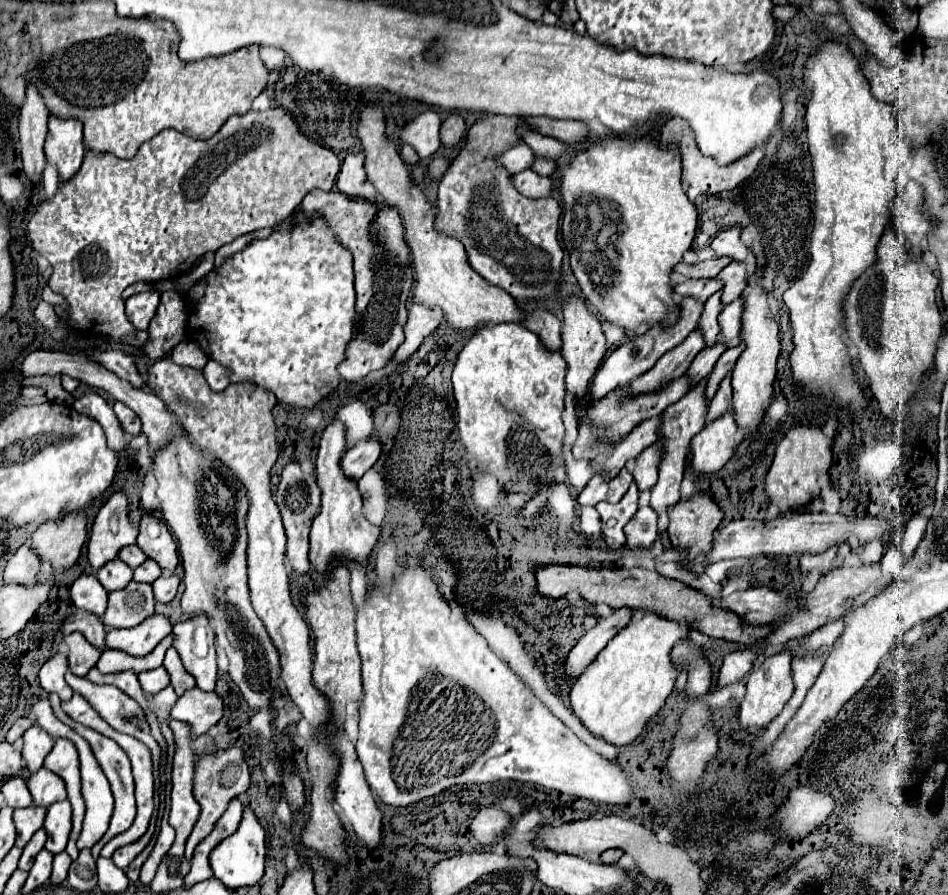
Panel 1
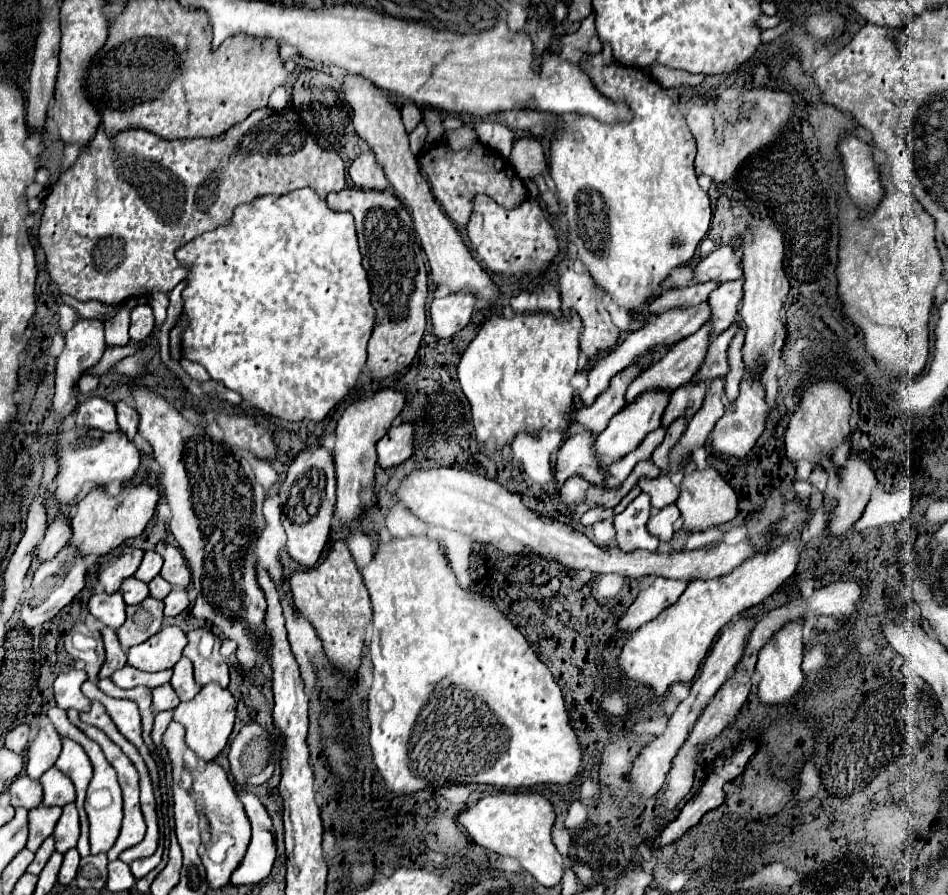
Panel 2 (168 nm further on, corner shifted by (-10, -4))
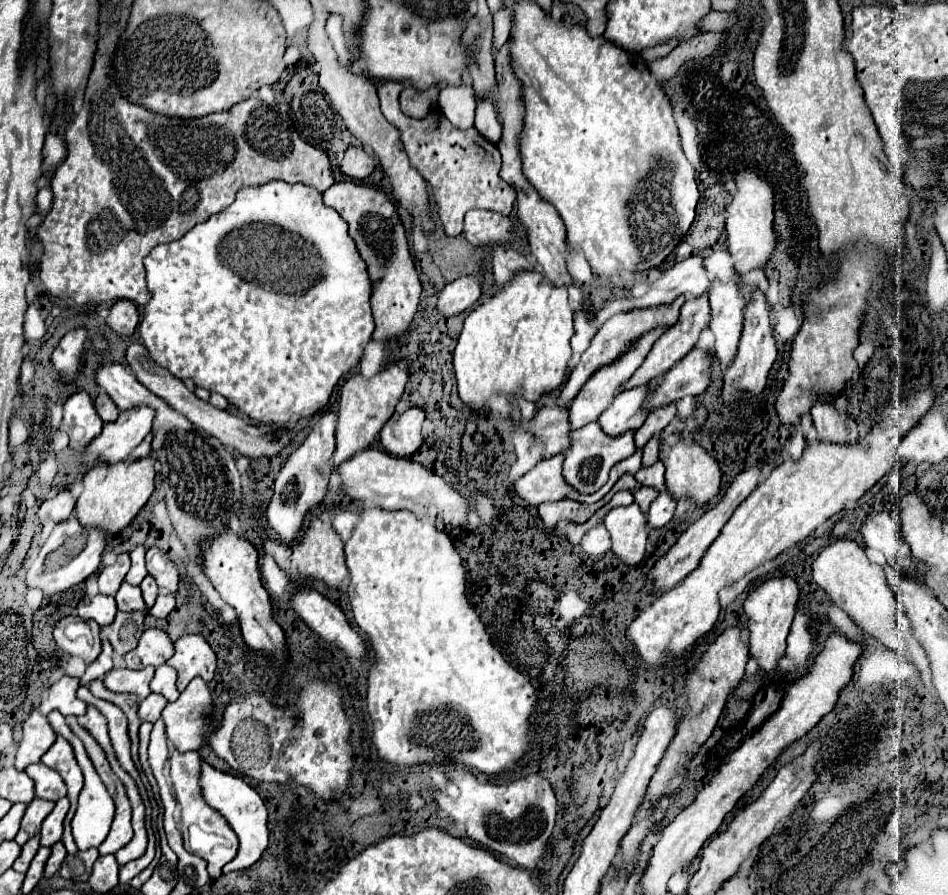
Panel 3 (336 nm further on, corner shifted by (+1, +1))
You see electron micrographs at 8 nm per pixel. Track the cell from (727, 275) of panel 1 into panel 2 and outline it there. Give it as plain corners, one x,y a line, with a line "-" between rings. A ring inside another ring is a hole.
744,279
726,281
716,291
710,293
708,301
712,301
712,335
722,333
738,319
738,303
742,301

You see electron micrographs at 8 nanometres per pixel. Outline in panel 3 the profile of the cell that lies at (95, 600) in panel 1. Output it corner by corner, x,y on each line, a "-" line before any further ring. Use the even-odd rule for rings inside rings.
85,596
79,606
77,612
83,620
95,620
99,626
107,626
115,620
117,614
117,606
115,606
115,598
113,596

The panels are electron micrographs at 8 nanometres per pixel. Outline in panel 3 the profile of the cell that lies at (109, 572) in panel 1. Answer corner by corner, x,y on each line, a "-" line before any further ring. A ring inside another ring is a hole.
123,582
115,600
117,600
117,608
121,612
145,612
145,614
149,612
149,608
143,602
139,586
131,586
131,584

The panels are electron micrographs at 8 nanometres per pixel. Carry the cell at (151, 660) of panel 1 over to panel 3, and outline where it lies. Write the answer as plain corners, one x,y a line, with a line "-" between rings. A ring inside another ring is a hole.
147,666
143,670
121,668
121,670
111,670
103,682
111,692
129,692
135,694
139,700
143,700
151,694
149,682
153,678
153,672
155,672
153,666

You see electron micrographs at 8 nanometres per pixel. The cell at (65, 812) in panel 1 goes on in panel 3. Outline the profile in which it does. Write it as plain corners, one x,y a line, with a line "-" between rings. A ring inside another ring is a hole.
61,798
59,802
55,802
53,812
43,820
41,846
53,846
55,842
61,840
61,834
63,834
63,820
65,820
67,810
69,810
69,798

